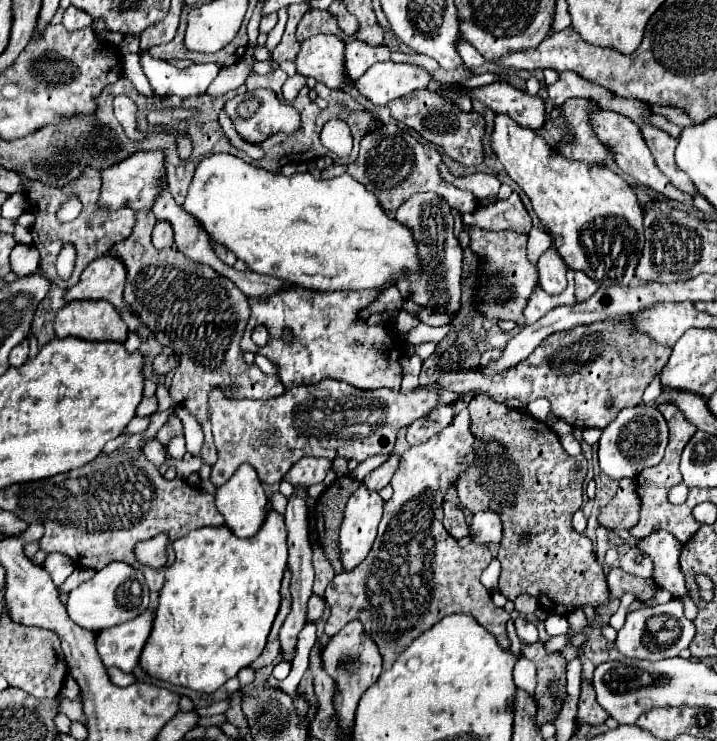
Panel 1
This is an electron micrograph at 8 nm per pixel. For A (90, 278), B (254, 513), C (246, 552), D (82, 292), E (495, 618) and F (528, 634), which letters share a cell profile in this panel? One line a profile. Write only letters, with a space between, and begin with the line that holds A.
A D
B
C
E
F

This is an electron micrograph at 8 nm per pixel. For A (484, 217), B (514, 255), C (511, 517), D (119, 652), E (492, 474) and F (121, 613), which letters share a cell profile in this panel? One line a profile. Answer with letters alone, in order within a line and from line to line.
A
B
C E
D
F

